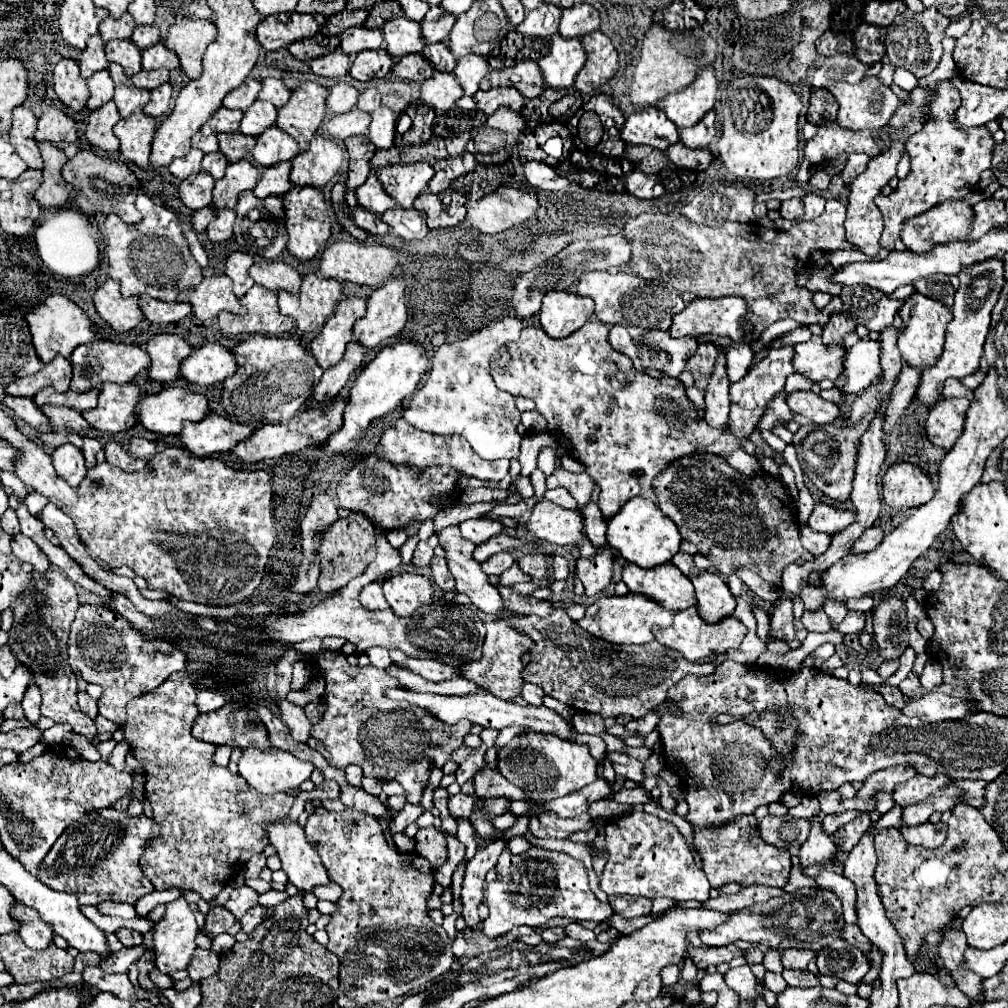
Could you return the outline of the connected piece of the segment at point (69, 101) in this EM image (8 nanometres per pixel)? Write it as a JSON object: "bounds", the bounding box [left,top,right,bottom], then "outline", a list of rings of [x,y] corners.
{"bounds":[53,58,89,110],"outline":[[[61,58],[53,72],[53,88],[65,106],[81,110],[89,98],[89,88],[79,74],[79,66],[71,58]]]}

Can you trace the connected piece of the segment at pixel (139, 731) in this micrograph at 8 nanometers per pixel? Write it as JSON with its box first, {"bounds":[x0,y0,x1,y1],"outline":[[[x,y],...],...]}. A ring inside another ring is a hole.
{"bounds":[123,672,293,900],"outline":[[[183,672],[171,674],[159,688],[133,698],[127,704],[127,724],[123,728],[127,742],[135,748],[135,758],[145,770],[145,796],[153,806],[153,820],[161,826],[161,836],[151,840],[143,858],[139,860],[145,876],[157,890],[185,888],[201,894],[203,900],[213,900],[221,886],[237,876],[237,868],[243,868],[253,854],[261,854],[267,840],[263,824],[283,820],[293,806],[293,796],[273,794],[263,796],[243,780],[239,774],[231,774],[229,768],[221,768],[213,762],[215,746],[203,744],[191,736],[191,724],[199,716],[195,706],[197,692],[191,680]]]}

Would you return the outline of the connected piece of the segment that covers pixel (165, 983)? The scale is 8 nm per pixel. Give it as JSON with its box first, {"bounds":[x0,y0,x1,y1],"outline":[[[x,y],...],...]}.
{"bounds":[149,968,173,990],"outline":[[[153,968],[149,976],[151,976],[151,980],[153,980],[161,990],[165,990],[165,988],[173,988],[173,978],[171,978],[169,974],[163,974],[163,972],[159,972],[157,968]]]}

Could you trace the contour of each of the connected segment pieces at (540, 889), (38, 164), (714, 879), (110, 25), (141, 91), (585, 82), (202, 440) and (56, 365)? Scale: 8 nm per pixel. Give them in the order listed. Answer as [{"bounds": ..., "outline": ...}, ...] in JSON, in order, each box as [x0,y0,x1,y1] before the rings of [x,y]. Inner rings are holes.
[{"bounds":[481,846,611,938],"outline":[[[531,846],[527,852],[513,856],[505,850],[499,856],[495,870],[499,874],[499,882],[487,884],[485,904],[489,906],[489,918],[481,924],[481,930],[489,938],[507,934],[513,926],[521,924],[541,926],[553,916],[597,922],[611,918],[611,906],[599,902],[591,892],[583,864],[563,852],[551,852]]]},{"bounds":[9,106,43,168],"outline":[[[25,106],[15,108],[13,112],[13,126],[9,130],[11,136],[11,144],[15,146],[17,154],[27,162],[29,168],[43,168],[43,160],[37,148],[37,142],[33,138],[37,128],[37,118],[31,110],[27,110]]]},{"bounds":[693,816,791,888],"outline":[[[741,816],[725,828],[701,830],[693,826],[695,846],[703,860],[703,872],[707,874],[713,888],[719,888],[727,882],[737,882],[741,886],[761,884],[761,886],[779,886],[779,888],[787,884],[789,870],[791,870],[789,852],[763,842],[759,838],[755,824],[757,824],[755,816]]]},{"bounds":[99,12,135,42],"outline":[[[125,12],[121,16],[121,20],[115,20],[111,14],[101,22],[99,26],[99,34],[103,36],[105,42],[109,40],[123,40],[123,38],[131,38],[135,30],[135,20],[129,12]]]},{"bounds":[109,64,149,116],"outline":[[[109,64],[109,74],[115,82],[115,104],[119,108],[121,116],[129,116],[131,112],[143,108],[149,102],[149,92],[145,88],[135,88],[131,84],[131,78],[119,68],[119,64]]]},{"bounds":[575,30,619,94],"outline":[[[601,30],[583,36],[581,42],[587,52],[587,62],[575,78],[575,88],[581,94],[591,94],[597,92],[603,84],[607,84],[617,74],[619,54],[611,44],[611,40]]]},{"bounds":[179,412,255,458],"outline":[[[211,412],[201,422],[187,422],[179,436],[183,446],[191,450],[191,454],[201,458],[219,452],[229,452],[253,432],[255,430],[249,424],[239,424],[239,422],[227,428],[227,418]]]},{"bounds":[7,356,71,396],"outline":[[[55,356],[43,370],[27,376],[17,378],[7,386],[7,392],[13,396],[35,396],[35,392],[53,386],[57,392],[67,392],[71,386],[71,362],[65,356]]]}]

